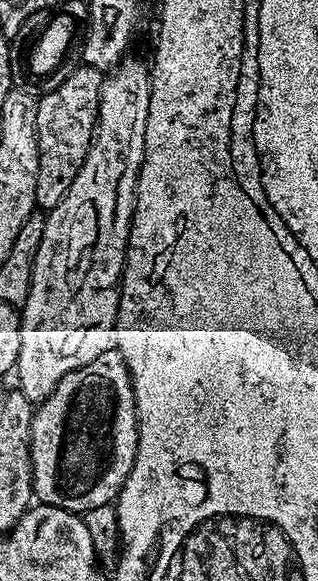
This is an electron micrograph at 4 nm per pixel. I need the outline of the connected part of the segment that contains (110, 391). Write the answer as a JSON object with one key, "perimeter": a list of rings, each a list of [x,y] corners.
{"perimeter":[[[104,351],[90,365],[58,381],[54,393],[36,407],[30,425],[32,494],[45,507],[83,513],[112,503],[138,453],[138,417],[132,378],[122,353]]]}

